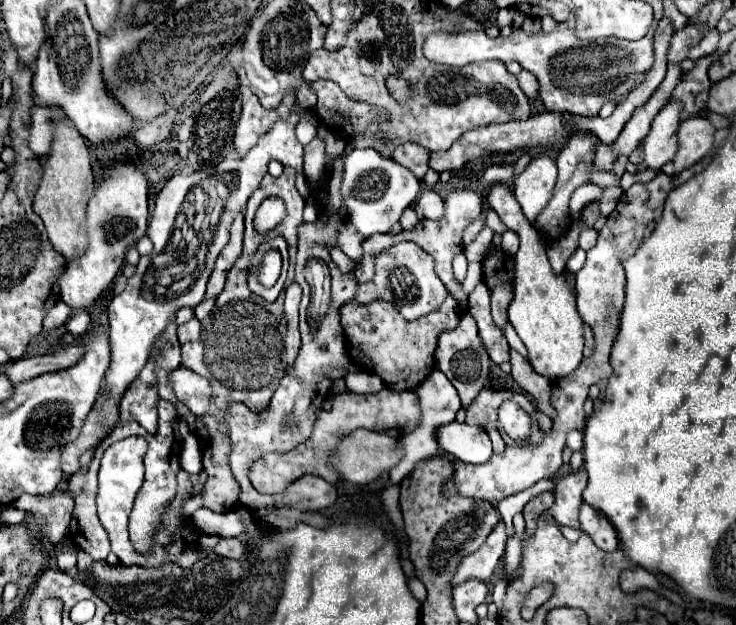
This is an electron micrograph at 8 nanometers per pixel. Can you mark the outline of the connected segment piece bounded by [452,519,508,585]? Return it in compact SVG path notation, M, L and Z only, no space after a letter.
M500 519L496 529L492 529L488 539L484 541L484 545L476 553L464 557L464 561L460 563L460 567L452 579L452 585L458 585L470 577L480 579L480 581L488 581L490 575L494 573L494 569L498 567L500 557L504 555L506 539L508 539L506 537L506 523L504 523L504 519Z

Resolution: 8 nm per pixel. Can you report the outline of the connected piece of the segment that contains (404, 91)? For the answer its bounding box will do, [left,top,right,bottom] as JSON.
[386,75,410,101]

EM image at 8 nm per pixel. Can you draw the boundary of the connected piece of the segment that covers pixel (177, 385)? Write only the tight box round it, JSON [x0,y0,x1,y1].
[170,367,208,415]

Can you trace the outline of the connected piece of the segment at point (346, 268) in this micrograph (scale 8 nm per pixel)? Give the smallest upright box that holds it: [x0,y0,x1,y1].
[330,247,355,273]

